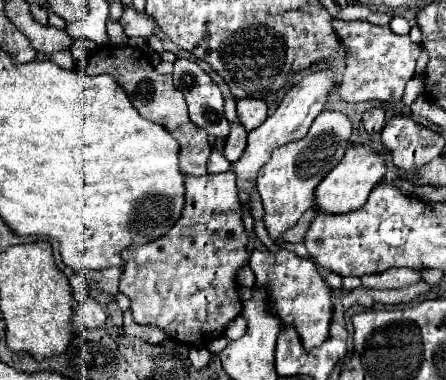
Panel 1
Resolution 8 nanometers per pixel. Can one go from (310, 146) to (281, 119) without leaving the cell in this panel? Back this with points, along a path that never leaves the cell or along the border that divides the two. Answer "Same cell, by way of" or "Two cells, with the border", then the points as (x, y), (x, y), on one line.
Two cells, with the border (255, 186), (258, 172), (270, 160), (272, 152), (280, 146), (295, 142), (296, 140), (302, 140), (303, 137), (306, 137), (314, 120), (323, 111)

